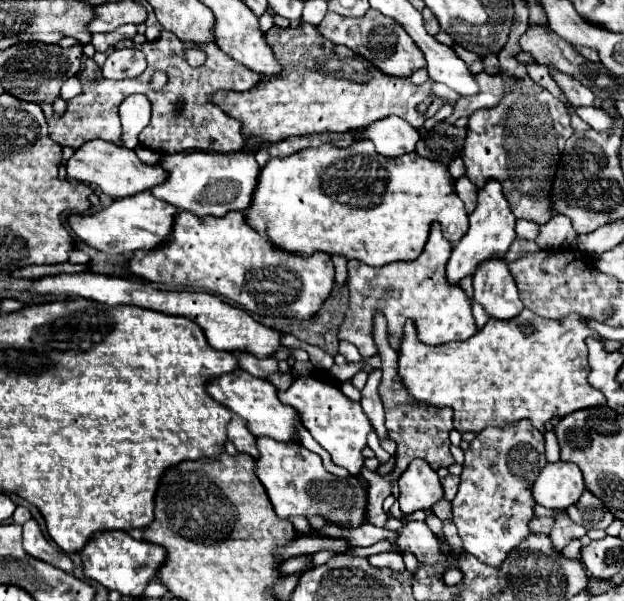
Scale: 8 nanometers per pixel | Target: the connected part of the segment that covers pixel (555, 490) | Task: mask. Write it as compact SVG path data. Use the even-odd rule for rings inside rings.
M565 461L547 463L531 487L535 503L553 511L561 511L569 505L575 505L583 491L585 483L579 467Z

